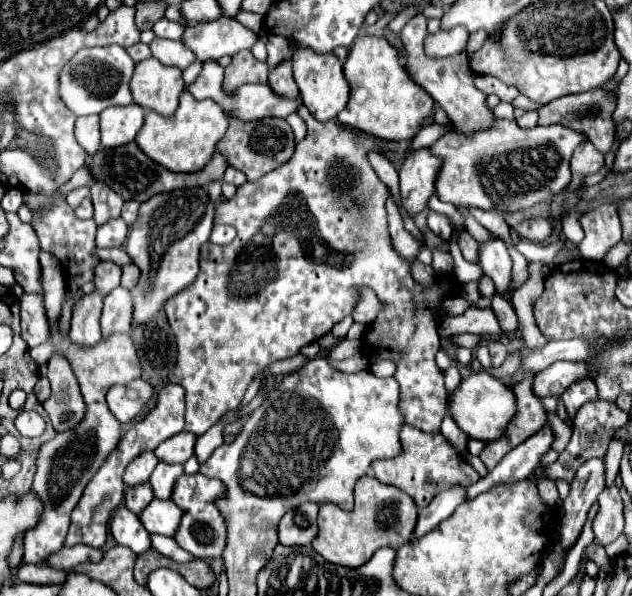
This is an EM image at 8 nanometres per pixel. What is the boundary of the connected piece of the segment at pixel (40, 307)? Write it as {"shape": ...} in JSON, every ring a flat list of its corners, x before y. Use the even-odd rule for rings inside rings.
{"shape":[[24,291,20,295,20,321,22,321,22,339,26,341,28,347,42,345,50,339,44,297,40,293]]}

